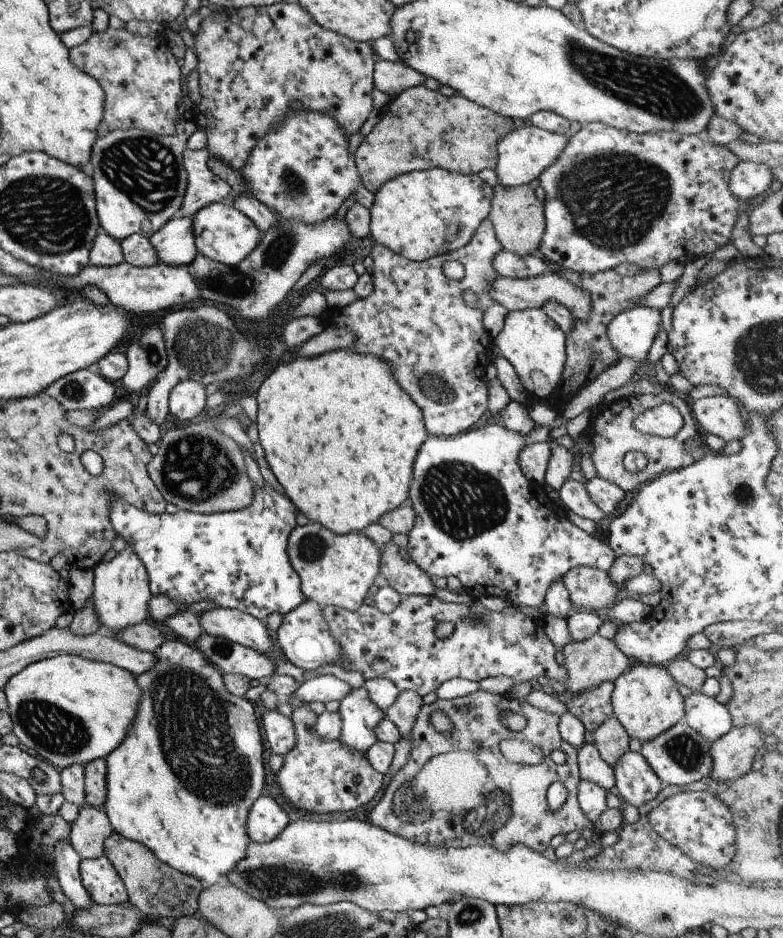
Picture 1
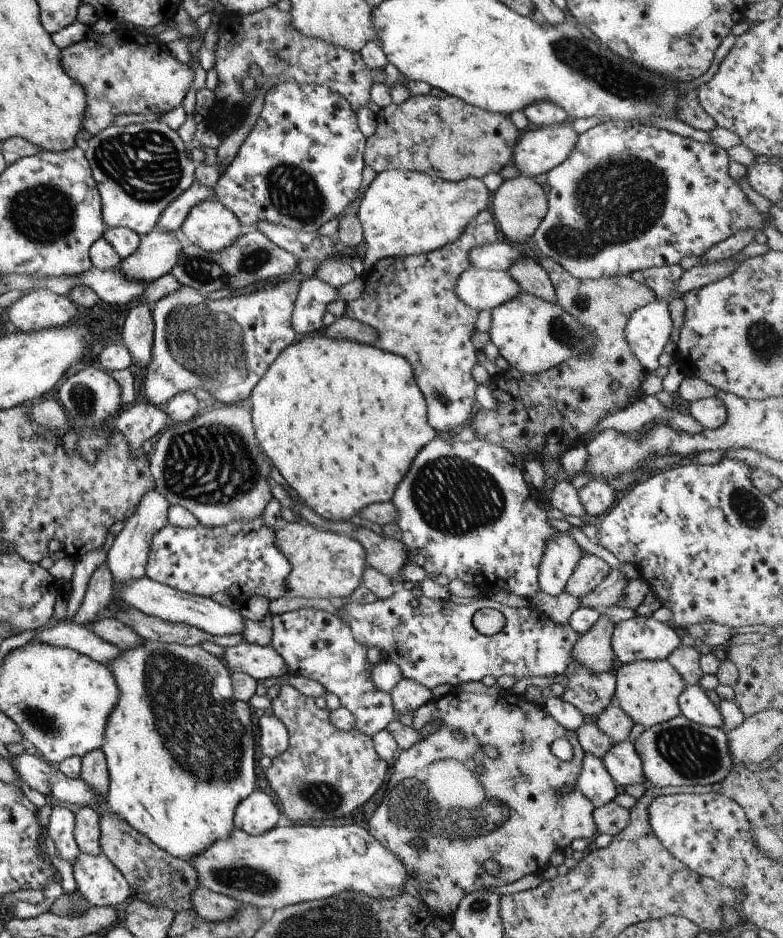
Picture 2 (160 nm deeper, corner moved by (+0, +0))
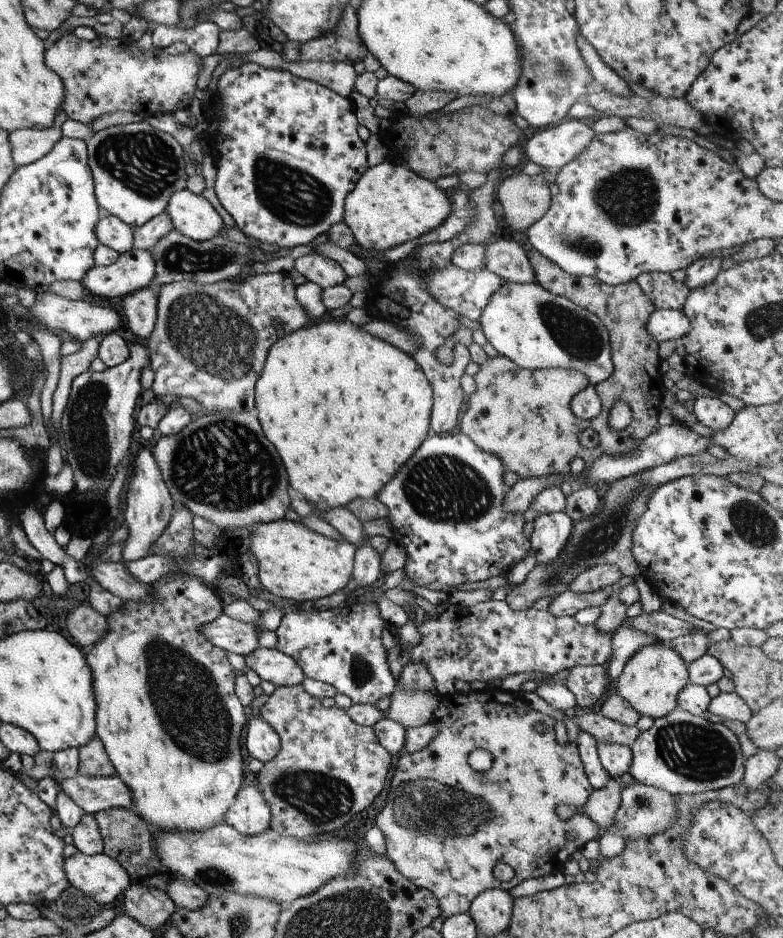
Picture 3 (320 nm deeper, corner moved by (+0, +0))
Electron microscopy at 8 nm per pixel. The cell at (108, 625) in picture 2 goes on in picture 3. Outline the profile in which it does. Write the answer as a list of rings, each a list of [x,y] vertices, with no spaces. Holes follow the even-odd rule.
[[[87,603],[69,611],[65,624],[69,639],[83,651],[97,644],[107,632],[107,618],[92,610]]]

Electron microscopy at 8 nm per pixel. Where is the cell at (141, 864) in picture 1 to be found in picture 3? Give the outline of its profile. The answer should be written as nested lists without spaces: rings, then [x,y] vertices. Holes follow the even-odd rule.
[[[109,808],[95,812],[92,816],[101,836],[102,853],[112,857],[127,872],[129,883],[153,886],[165,892],[167,884],[171,882],[174,875],[171,870],[161,866],[155,854],[151,827],[142,818],[125,808]]]

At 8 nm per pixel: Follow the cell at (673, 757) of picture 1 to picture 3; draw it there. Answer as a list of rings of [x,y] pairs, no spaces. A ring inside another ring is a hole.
[[[676,707],[667,716],[655,719],[653,725],[645,732],[640,732],[635,741],[628,746],[633,758],[628,773],[637,783],[665,790],[671,795],[695,794],[695,792],[733,786],[742,780],[744,774],[744,758],[741,755],[740,739],[723,724],[712,724]]]

